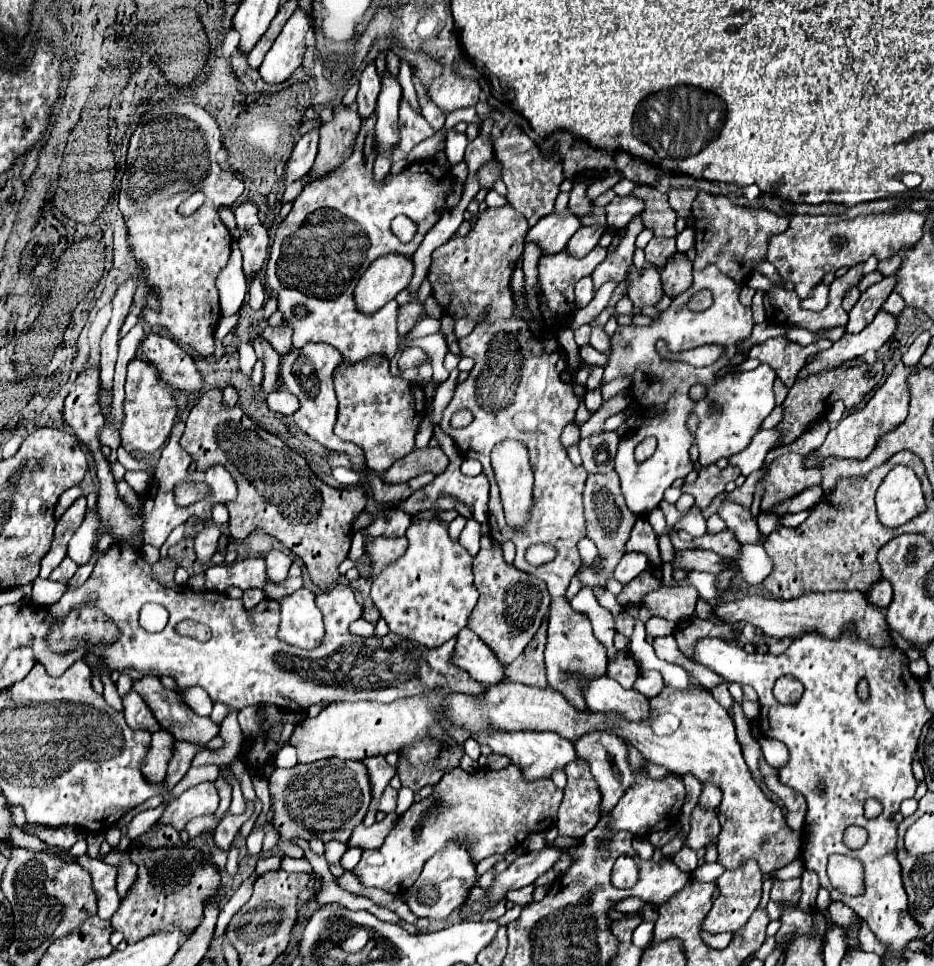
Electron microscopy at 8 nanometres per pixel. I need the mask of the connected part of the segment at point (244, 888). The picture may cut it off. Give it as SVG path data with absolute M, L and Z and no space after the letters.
M250 875L242 885L240 885L240 889L228 899L228 903L222 907L222 911L220 911L220 917L218 917L218 923L216 923L216 931L214 931L214 937L212 937L212 941L210 941L210 945L214 943L214 941L220 941L222 939L222 935L224 935L224 929L226 929L226 925L228 925L228 921L230 921L230 917L250 899L250 893L252 893L252 885L254 885L254 881L256 881L256 875Z

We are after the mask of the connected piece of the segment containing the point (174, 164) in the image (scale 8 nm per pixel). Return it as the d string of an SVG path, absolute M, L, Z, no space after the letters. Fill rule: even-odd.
M180 99L150 101L146 113L140 117L130 137L126 171L122 175L122 185L118 195L118 207L126 219L128 243L132 255L136 257L138 265L144 269L148 287L152 285L156 289L162 305L162 311L158 313L146 307L142 311L142 319L148 325L166 327L174 339L188 343L200 355L214 353L212 333L220 321L216 279L228 263L230 245L232 245L232 235L218 217L218 207L232 205L244 191L244 183L234 173L222 171L222 167L218 165L216 153L220 147L222 147L222 135L218 123L210 117L206 109L202 109L194 101L180 101ZM196 191L202 191L206 195L204 205L188 217L178 215L178 205Z

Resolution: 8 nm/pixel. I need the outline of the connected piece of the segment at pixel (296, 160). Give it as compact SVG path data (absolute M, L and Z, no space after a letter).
M312 129L300 137L300 141L294 145L294 151L288 159L288 173L286 183L302 179L314 165L318 153L318 129Z

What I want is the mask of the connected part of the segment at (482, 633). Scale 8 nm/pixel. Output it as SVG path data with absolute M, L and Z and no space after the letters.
M492 537L480 539L480 551L474 555L472 571L480 599L468 619L468 627L500 657L502 663L508 665L522 653L522 649L538 631L540 621L548 615L550 595L546 593L546 585L540 579L504 563L500 543Z

